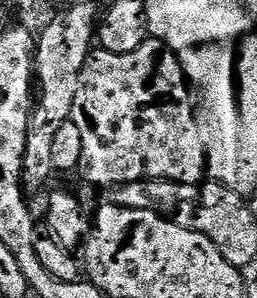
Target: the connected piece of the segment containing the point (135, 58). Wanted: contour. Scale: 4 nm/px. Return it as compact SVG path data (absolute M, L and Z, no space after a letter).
M146 40L138 51L130 51L126 55L114 55L97 48L80 72L70 124L78 127L78 135L82 135L78 176L88 185L115 187L135 181L174 181L177 185L199 185L205 180L208 156L200 140L190 82L184 75L176 52L162 41Z

